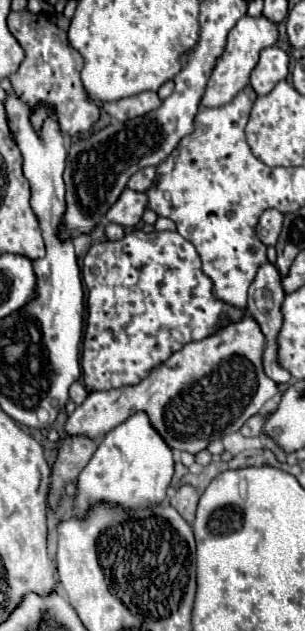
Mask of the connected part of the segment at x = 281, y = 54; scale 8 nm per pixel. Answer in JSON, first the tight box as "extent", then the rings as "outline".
{"extent":[251,47,289,95],"outline":[[[267,47],[261,51],[261,59],[251,73],[251,87],[257,95],[267,95],[279,81],[289,75],[289,55],[279,47]]]}

